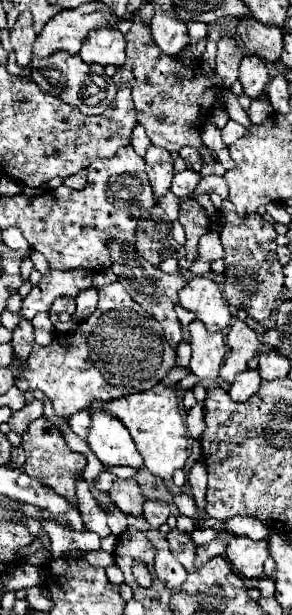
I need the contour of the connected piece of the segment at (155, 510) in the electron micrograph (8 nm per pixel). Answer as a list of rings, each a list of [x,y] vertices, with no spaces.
[[[147,500],[147,502],[143,504],[143,516],[145,516],[145,520],[147,520],[153,528],[159,528],[161,524],[165,524],[167,518],[169,518],[169,514],[171,514],[171,508],[169,508],[167,502]]]

